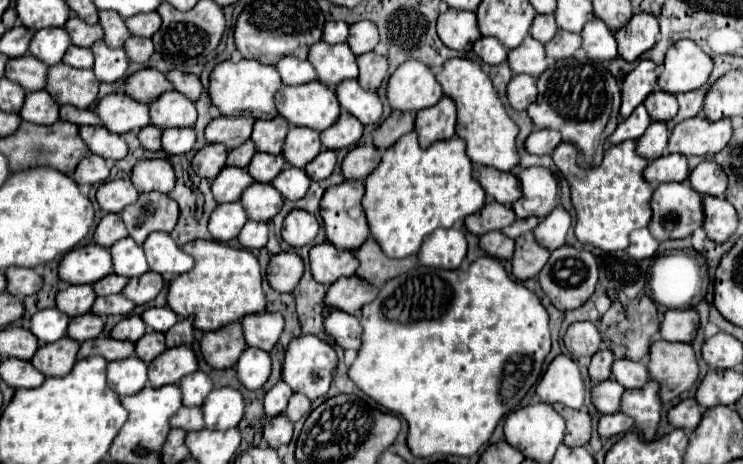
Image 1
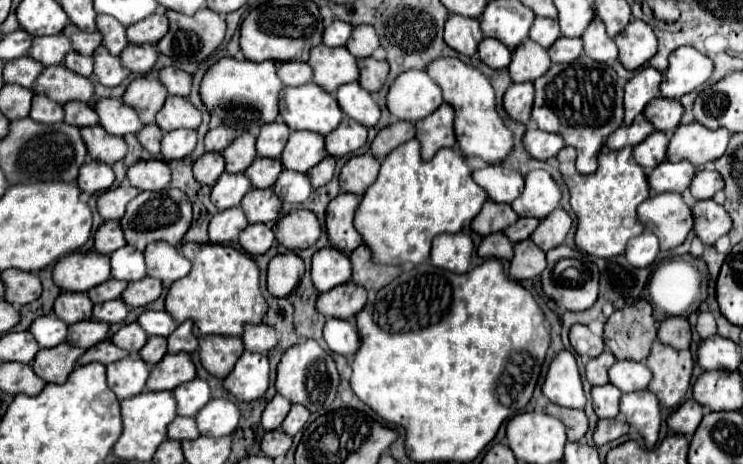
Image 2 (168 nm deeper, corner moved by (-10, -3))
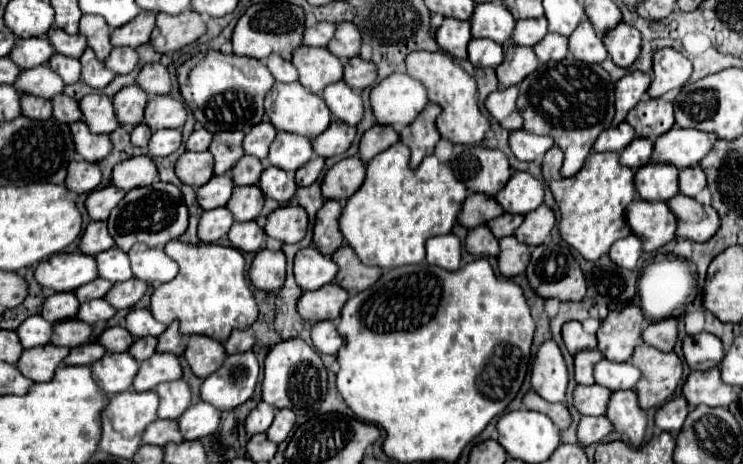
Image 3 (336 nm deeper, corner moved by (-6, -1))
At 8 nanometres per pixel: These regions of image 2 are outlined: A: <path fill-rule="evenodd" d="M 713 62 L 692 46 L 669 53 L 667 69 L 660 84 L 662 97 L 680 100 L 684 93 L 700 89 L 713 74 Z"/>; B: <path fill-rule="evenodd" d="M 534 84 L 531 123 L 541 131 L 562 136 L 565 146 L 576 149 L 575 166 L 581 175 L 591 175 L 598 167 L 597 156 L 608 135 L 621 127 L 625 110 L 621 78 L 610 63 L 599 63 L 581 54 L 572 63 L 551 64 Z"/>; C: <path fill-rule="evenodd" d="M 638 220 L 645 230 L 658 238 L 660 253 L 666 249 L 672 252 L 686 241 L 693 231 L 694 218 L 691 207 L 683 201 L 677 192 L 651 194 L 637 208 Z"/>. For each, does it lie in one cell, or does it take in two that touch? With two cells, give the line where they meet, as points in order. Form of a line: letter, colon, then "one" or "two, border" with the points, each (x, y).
A: one
B: one
C: one

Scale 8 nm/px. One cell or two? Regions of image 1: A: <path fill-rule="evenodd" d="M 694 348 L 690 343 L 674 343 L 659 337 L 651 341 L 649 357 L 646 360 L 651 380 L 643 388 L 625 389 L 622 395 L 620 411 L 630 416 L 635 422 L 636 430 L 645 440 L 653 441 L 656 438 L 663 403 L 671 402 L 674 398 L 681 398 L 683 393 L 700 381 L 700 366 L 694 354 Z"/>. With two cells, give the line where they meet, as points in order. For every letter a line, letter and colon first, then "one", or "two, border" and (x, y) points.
A: two, border (651, 380), (653, 379), (658, 382), (658, 396), (662, 403)

